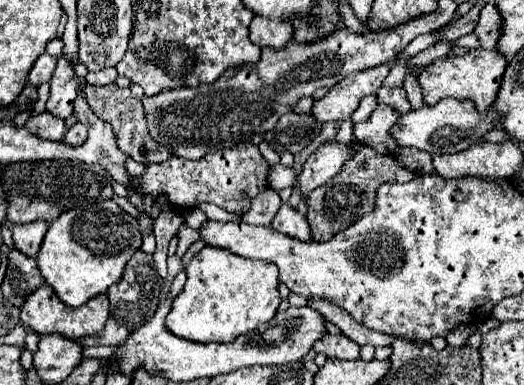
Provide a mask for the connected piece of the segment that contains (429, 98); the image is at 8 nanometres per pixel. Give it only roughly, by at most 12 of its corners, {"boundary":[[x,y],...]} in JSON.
{"boundary":[[494,51],[430,63],[418,77],[426,105],[496,99],[506,59]]}

